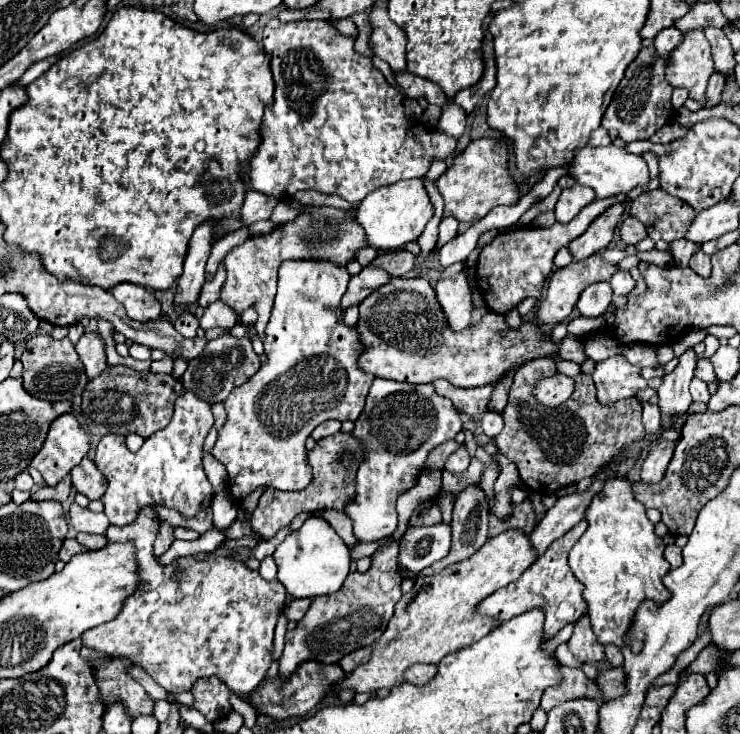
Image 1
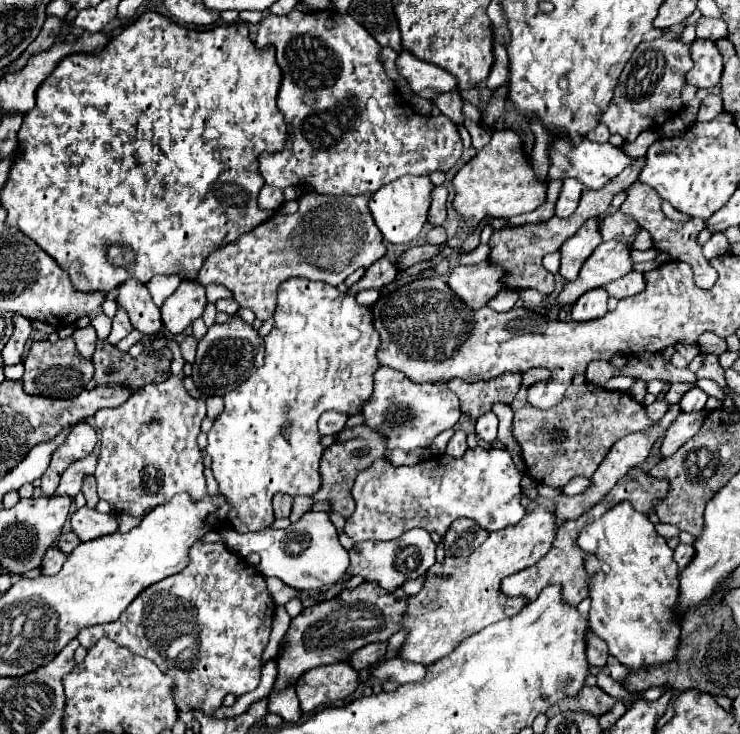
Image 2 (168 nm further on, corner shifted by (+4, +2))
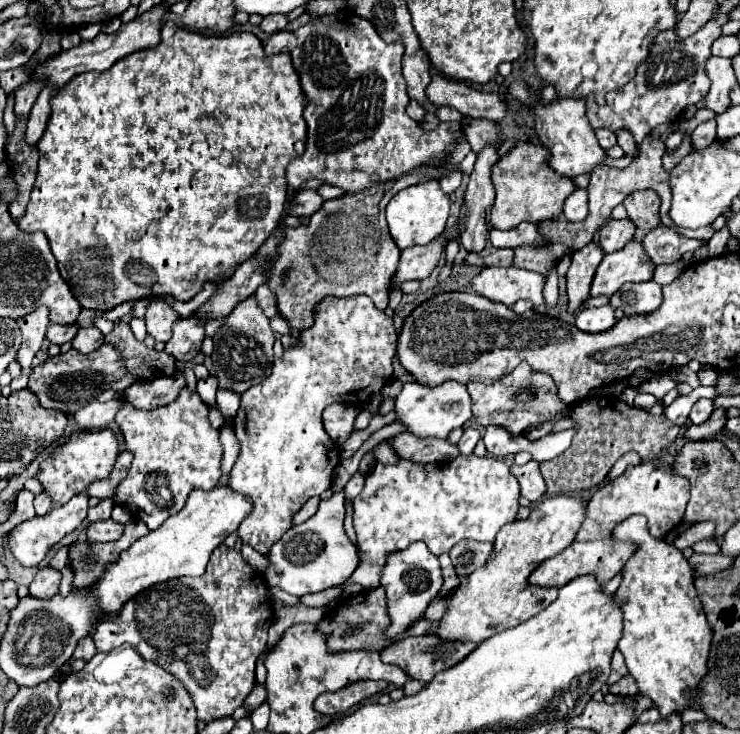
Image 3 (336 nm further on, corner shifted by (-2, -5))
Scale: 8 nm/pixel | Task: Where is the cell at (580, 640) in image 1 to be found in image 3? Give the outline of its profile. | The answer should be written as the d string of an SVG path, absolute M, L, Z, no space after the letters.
M619 651L613 653L611 657L611 675L607 679L609 685L613 685L615 681L619 681L623 675L627 675L627 667L625 667L625 661L623 661L623 655Z

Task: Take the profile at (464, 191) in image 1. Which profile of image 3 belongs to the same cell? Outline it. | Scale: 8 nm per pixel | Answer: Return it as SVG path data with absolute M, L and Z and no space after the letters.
M517 141L493 165L493 185L497 191L497 199L491 207L489 223L497 229L513 229L523 221L541 223L545 219L557 219L563 211L563 201L575 191L571 179L559 177L549 169L547 149L529 141Z

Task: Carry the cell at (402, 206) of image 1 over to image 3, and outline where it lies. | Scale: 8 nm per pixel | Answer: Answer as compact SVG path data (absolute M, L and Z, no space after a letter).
M425 181L401 189L389 201L385 213L387 213L389 233L399 249L407 249L413 245L427 245L435 237L439 237L445 229L445 221L449 217L449 197L439 189L439 181Z

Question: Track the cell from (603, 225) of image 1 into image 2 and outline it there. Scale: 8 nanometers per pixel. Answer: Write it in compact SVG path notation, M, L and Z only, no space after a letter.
M587 220L563 246L561 246L561 268L559 274L563 280L571 282L577 278L583 262L589 254L601 244L599 220Z

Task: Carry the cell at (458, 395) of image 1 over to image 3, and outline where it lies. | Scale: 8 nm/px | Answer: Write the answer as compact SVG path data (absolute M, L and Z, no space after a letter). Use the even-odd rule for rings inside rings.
M519 365L515 371L511 371L509 375L501 377L499 381L493 383L469 383L467 391L471 395L473 401L473 417L477 419L479 425L487 427L487 425L503 425L509 429L511 435L521 435L527 427L537 425L545 419L555 417L557 413L561 413L567 405L557 397L557 389L555 383L549 375L545 373L537 373L533 369L529 369L529 365ZM527 389L531 391L531 399L521 403L515 399L517 391Z

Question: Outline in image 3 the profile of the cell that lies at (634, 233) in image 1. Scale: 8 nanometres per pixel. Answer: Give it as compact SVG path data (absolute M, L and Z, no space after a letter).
M609 219L599 229L599 247L605 253L613 253L623 249L625 243L629 243L635 235L637 227L631 223L631 219Z

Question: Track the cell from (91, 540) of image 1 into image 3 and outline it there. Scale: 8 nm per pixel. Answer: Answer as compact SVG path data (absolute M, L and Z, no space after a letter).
M61 547L61 549L55 553L55 557L49 561L49 565L51 565L53 569L63 569L63 567L67 565L67 561L69 561L69 547Z

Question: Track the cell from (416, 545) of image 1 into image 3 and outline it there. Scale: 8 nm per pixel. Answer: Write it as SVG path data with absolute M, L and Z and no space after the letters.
M413 541L409 549L403 549L401 553L391 553L385 561L385 569L381 571L381 585L387 591L387 613L391 617L387 635L395 637L397 633L403 633L413 621L423 619L423 611L429 601L439 593L441 583L443 575L439 559L429 553L423 541Z

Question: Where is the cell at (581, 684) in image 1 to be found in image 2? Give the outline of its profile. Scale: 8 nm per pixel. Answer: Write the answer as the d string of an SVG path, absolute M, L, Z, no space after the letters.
M585 686L573 700L571 698L567 698L567 702L559 702L559 706L553 706L549 712L547 712L547 716L551 718L551 716L555 716L555 714L559 714L559 712L567 712L567 710L571 710L571 712L581 712L581 714L591 714L591 716L595 716L595 718L599 718L599 716L603 716L605 712L609 712L613 706L615 706L615 698L611 698L609 694L605 694L601 688L589 688L589 686Z

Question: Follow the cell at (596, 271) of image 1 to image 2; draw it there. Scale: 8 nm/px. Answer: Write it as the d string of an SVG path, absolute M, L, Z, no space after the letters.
M625 240L601 242L595 252L583 264L579 278L575 282L565 282L563 292L559 294L561 304L573 304L581 294L593 288L603 288L611 280L617 280L633 270L631 246Z

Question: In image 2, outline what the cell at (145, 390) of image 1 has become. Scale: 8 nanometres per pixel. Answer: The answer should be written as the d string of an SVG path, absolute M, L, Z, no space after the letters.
M107 338L97 340L97 350L93 354L95 382L127 382L135 388L141 384L161 384L169 374L169 360L163 356L141 354L139 358L121 352Z

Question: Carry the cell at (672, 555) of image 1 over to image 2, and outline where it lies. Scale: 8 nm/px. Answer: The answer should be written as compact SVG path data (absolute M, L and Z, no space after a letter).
M679 544L679 546L675 548L675 562L679 564L681 570L693 560L693 556L695 556L695 548L689 546L689 544Z

